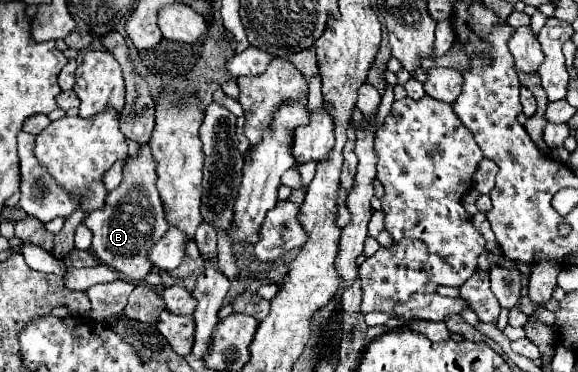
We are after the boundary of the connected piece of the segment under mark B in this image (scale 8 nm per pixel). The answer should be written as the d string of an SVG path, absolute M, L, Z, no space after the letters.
M144 143L138 147L136 157L128 157L124 161L122 183L114 191L106 195L106 207L96 209L86 215L84 225L92 231L90 251L108 267L130 277L134 281L144 281L150 273L152 265L146 259L148 249L168 231L168 223L164 219L162 201L156 189L156 163L150 155L150 145Z

